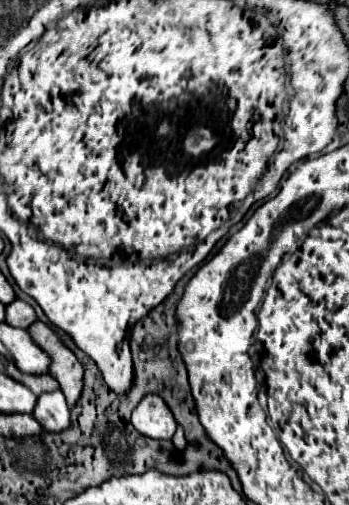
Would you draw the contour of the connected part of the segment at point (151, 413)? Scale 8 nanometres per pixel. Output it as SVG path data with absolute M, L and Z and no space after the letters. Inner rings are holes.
M147 394L139 402L139 406L133 410L131 424L135 426L137 432L153 440L171 440L177 430L171 410L155 394Z

